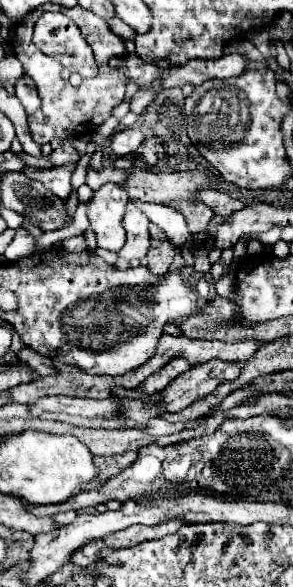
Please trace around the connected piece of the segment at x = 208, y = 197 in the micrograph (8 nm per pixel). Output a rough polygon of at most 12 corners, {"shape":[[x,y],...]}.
{"shape":[[219,190],[199,192],[199,200],[215,214],[227,216],[247,206]]}

